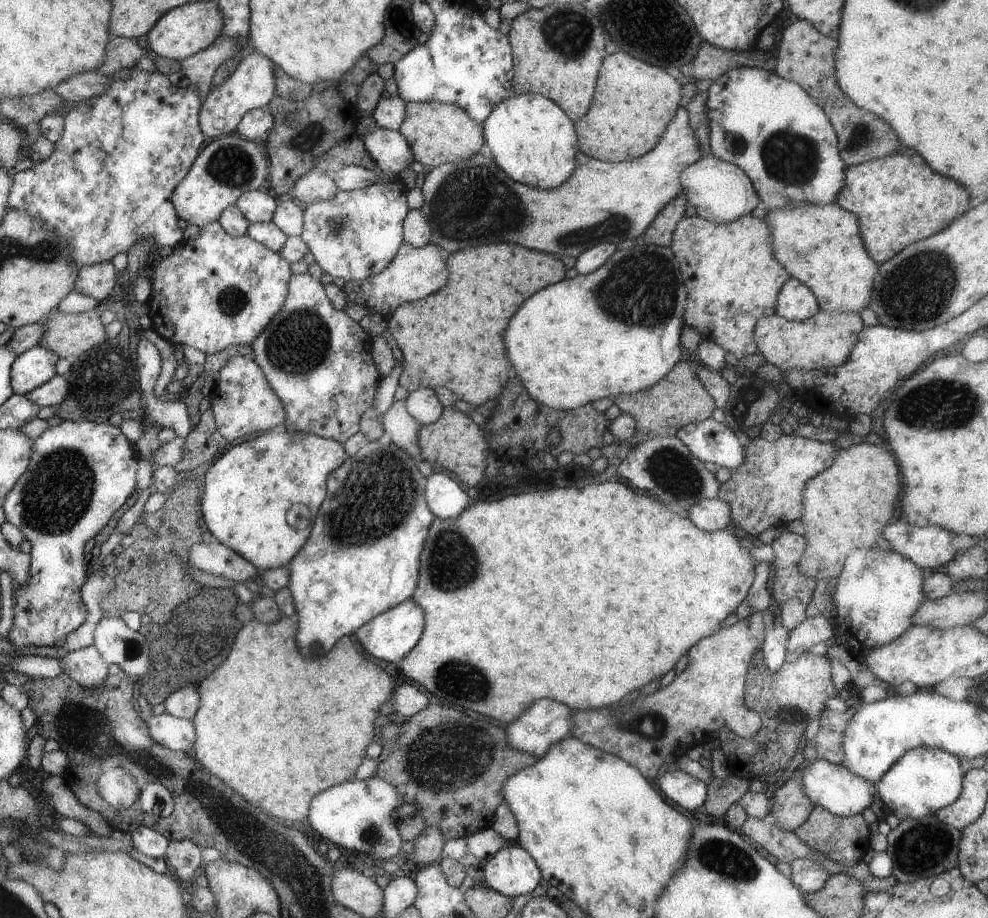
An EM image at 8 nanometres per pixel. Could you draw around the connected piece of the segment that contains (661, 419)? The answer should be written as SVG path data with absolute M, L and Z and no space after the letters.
M693 358L682 359L672 368L664 379L659 380L653 387L635 392L634 394L616 395L614 404L622 413L631 414L637 421L636 434L622 444L624 456L636 445L652 440L656 437L676 437L678 430L690 423L702 422L710 419L716 404L706 388L700 384L696 370L692 366Z

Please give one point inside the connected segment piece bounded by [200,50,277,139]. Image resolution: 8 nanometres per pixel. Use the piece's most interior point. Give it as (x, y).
(252, 85)

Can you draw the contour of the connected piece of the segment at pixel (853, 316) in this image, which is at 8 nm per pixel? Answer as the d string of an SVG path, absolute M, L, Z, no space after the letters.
M820 311L805 321L789 321L778 314L762 317L756 326L756 341L760 354L766 361L782 371L800 369L829 369L844 364L860 338L862 328L860 313Z

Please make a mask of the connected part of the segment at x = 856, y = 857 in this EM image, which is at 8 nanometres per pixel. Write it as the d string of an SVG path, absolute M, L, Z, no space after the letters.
M817 806L812 810L812 814L802 826L796 828L793 832L810 848L822 852L830 860L836 860L844 866L852 866L862 860L862 856L870 850L870 832L868 824L864 820L862 812L853 816L837 816L828 812L824 808Z

